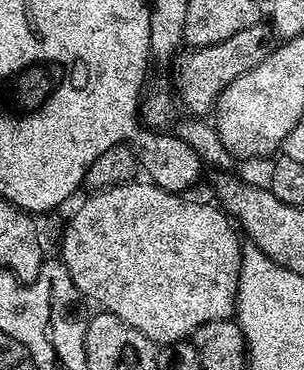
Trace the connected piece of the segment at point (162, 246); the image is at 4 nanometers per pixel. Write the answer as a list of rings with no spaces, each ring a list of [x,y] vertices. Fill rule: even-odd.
[[[134,179],[124,185],[112,186],[110,189],[100,189],[89,194],[90,198],[75,211],[62,233],[62,265],[72,275],[72,283],[80,290],[87,302],[95,301],[105,312],[116,315],[128,327],[136,327],[148,339],[159,346],[170,345],[174,341],[185,341],[200,327],[209,321],[228,321],[235,316],[238,304],[238,272],[242,266],[243,242],[238,241],[240,233],[232,224],[231,218],[217,204],[205,205],[202,201],[189,201],[189,196],[169,193],[159,185],[147,183],[142,179]]]

